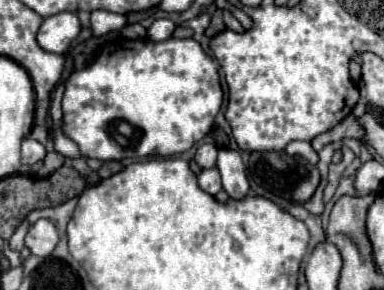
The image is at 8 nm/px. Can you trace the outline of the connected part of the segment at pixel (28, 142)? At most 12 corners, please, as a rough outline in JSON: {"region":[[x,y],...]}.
{"region":[[27,137],[21,145],[21,163],[33,165],[45,157],[45,147]]}

